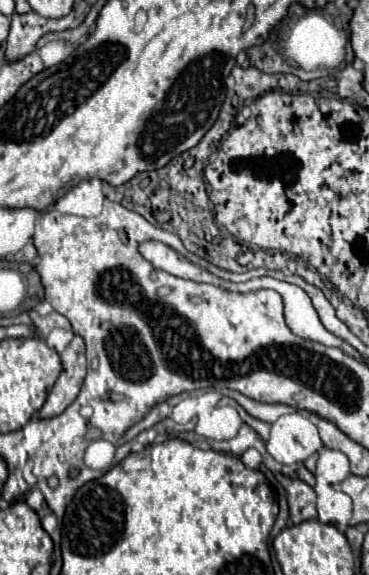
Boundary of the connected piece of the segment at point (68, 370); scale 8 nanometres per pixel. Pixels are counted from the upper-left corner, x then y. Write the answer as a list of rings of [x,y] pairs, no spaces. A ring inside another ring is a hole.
[[[74,335],[68,347],[60,353],[60,359],[62,359],[62,373],[54,383],[38,417],[60,415],[76,399],[82,381],[86,377],[86,349],[80,335]]]

